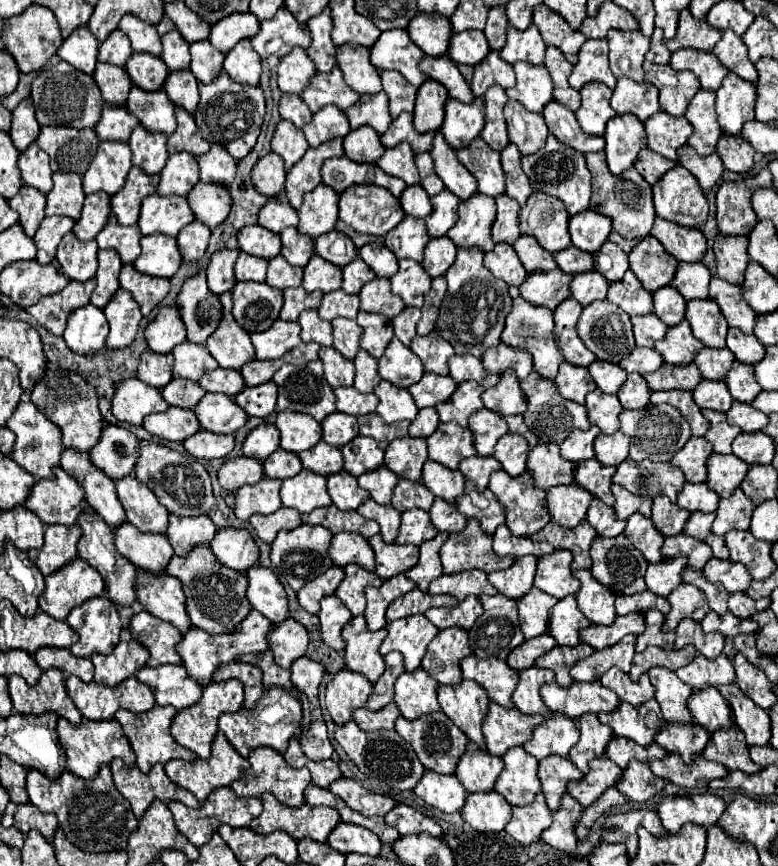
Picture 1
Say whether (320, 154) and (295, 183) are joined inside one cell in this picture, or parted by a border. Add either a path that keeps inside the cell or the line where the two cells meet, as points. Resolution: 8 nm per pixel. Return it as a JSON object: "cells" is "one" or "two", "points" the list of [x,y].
{"cells":"one","points":[[310,168]]}

